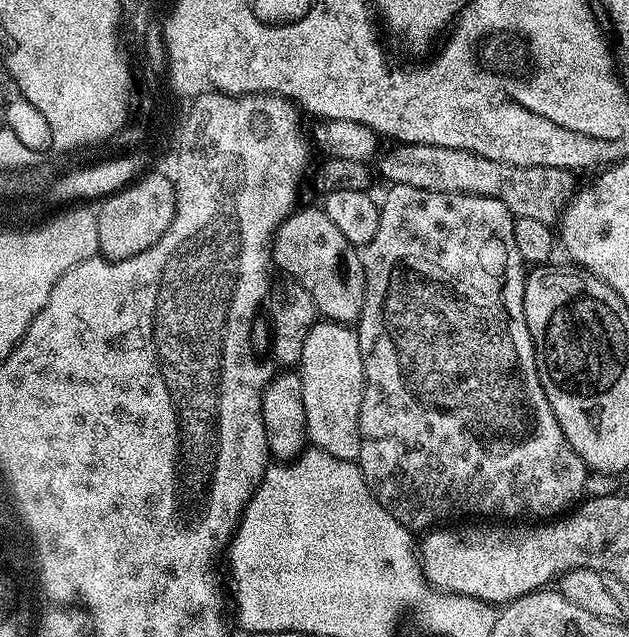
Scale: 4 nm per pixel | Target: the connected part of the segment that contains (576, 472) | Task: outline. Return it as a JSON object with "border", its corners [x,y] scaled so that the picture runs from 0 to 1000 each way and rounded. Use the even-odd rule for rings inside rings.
{"border":[[[626,289],[615,297],[610,314],[604,320],[604,347],[601,349],[601,367],[587,383],[577,385],[572,396],[572,410],[579,419],[579,479],[572,488],[572,501],[566,515],[566,529],[576,549],[576,575],[579,576],[579,617],[576,619],[576,637],[572,639],[572,719],[571,730],[576,744],[582,750],[582,763],[607,788],[607,794],[626,813],[657,838],[674,838],[695,826],[711,824],[723,810],[782,810],[776,813],[793,813],[801,819],[827,819],[831,810],[847,810],[852,819],[865,819],[873,813],[889,812],[901,805],[930,777],[928,758],[938,749],[938,736],[928,730],[925,719],[919,719],[916,708],[900,694],[900,681],[893,681],[893,669],[887,669],[887,656],[881,656],[881,644],[874,644],[874,631],[862,612],[859,589],[852,579],[852,551],[843,531],[843,518],[836,512],[836,493],[833,491],[833,435],[836,432],[836,413],[827,403],[817,380],[817,361],[814,359],[816,338],[798,316],[771,308],[749,308],[747,305],[709,305],[690,298],[665,298],[665,292],[645,292],[644,289]]]}

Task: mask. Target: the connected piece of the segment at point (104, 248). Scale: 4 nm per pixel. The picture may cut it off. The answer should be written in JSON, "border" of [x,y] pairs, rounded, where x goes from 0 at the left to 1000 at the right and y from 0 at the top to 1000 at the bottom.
{"border":[[[237,268],[224,275],[208,292],[199,292],[178,303],[151,328],[156,355],[157,400],[164,407],[199,408],[238,392],[270,355],[280,328],[280,290],[272,275]]]}

